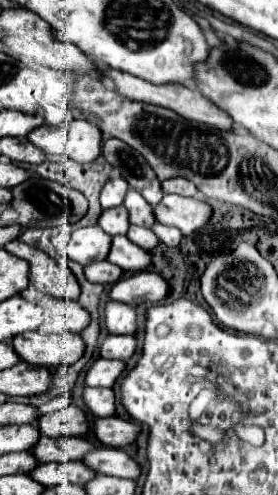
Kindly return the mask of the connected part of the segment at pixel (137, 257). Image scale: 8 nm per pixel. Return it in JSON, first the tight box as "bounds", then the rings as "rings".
{"bounds":[107,235,151,271],"rings":[[[117,235],[113,237],[107,261],[119,265],[123,271],[141,271],[151,265],[151,253],[131,243],[125,235]]]}

